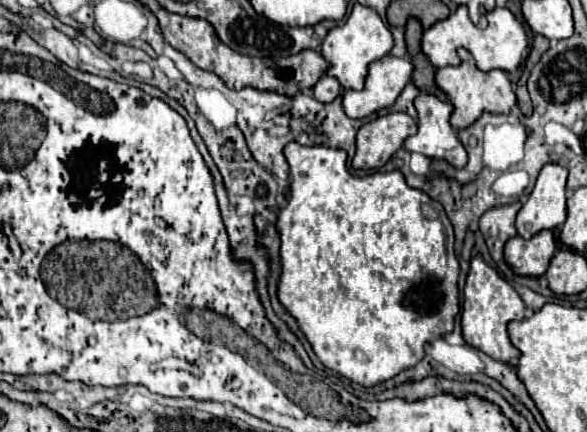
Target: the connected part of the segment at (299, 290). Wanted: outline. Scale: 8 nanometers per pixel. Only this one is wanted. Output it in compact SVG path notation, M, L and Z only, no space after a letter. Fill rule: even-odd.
M288 142L284 146L284 158L290 166L290 186L288 186L288 206L278 208L278 218L276 218L276 230L280 236L280 262L282 262L282 272L278 278L278 300L286 308L286 312L298 322L314 354L326 368L362 386L374 386L378 382L394 378L400 370L414 366L424 356L424 346L430 344L430 340L436 340L444 336L446 332L452 332L454 318L460 312L460 302L458 302L458 272L460 270L458 270L458 260L454 254L452 224L446 218L444 208L422 190L408 186L402 172L398 170L374 172L368 176L352 176L346 168L346 152L338 148L302 146L298 142Z

